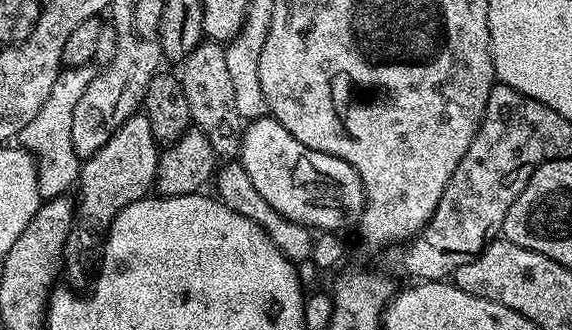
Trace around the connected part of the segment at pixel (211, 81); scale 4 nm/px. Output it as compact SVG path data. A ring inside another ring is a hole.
M211 40L201 41L194 52L183 59L184 71L179 71L180 89L190 104L192 126L203 132L224 160L236 160L240 156L242 119L235 107L233 81L226 68L225 47Z

